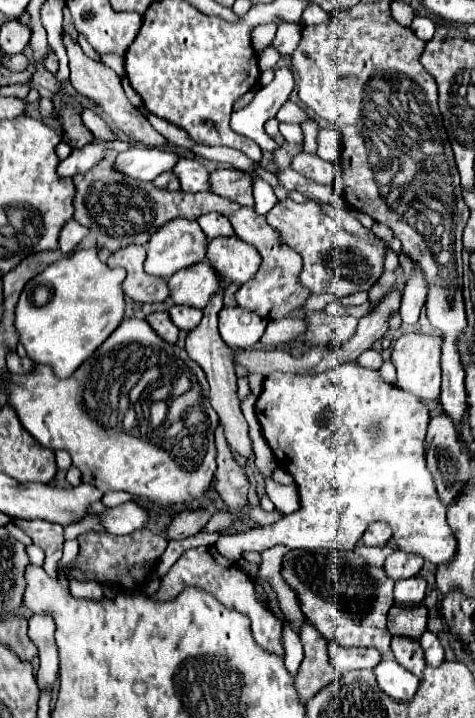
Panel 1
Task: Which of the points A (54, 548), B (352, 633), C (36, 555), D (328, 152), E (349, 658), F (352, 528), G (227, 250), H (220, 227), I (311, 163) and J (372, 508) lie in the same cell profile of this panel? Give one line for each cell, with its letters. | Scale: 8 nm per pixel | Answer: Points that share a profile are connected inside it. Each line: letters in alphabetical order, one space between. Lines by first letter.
A
B
C
D
E
F J
G
H
I

